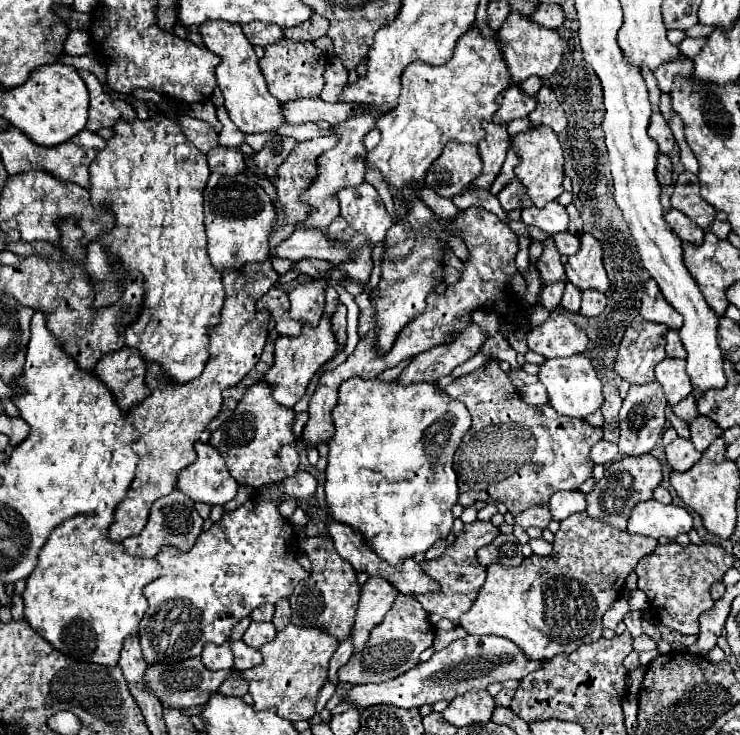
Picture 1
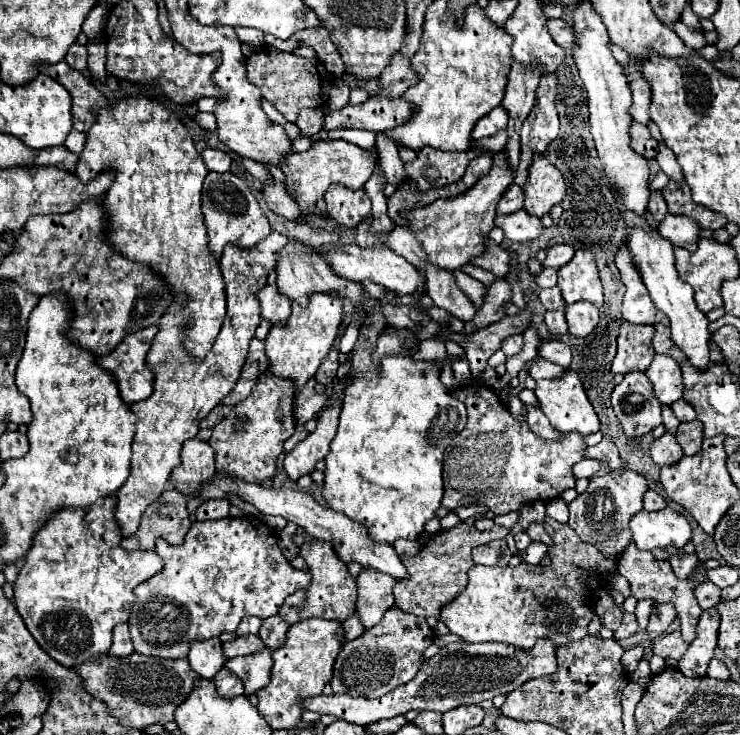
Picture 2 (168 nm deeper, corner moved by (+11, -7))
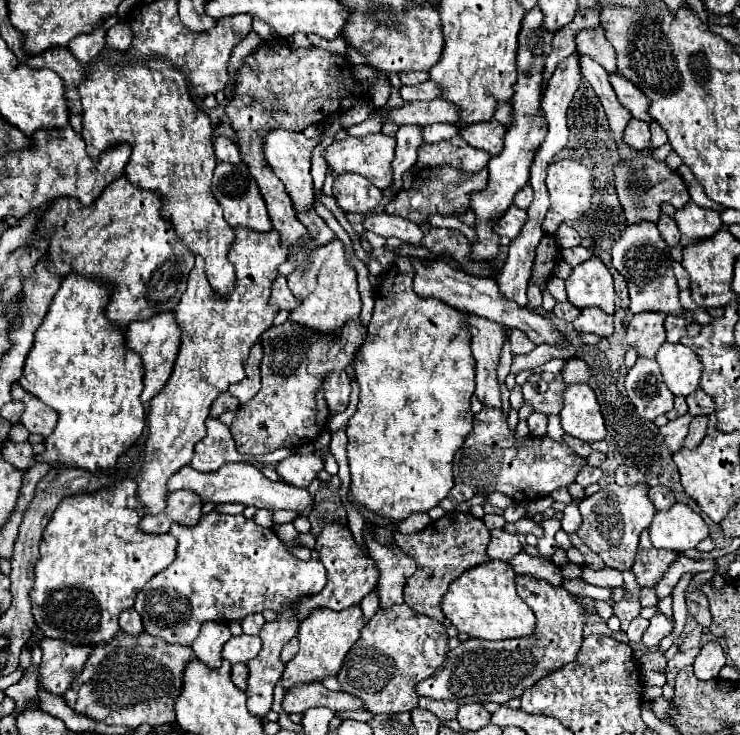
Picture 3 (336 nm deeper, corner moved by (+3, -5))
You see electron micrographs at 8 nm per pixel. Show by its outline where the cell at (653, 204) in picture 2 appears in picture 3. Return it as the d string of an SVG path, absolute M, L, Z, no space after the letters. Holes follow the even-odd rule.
M661 214L661 220L659 220L657 228L659 228L659 232L661 232L661 238L663 238L671 248L677 246L677 242L681 240L681 232L677 230L677 224L675 224L673 218L669 218L667 214Z

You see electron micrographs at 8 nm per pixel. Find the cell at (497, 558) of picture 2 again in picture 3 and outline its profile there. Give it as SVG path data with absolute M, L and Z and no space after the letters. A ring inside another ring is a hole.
M503 528L501 530L491 530L491 542L489 542L489 548L487 548L489 558L509 562L521 550L523 550L523 544L521 544L517 534L509 534Z

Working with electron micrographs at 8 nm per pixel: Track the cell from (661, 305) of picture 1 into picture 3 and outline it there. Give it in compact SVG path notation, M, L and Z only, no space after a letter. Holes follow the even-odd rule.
M641 222L627 226L621 234L621 238L611 248L611 264L613 268L625 276L627 290L629 290L629 310L633 314L637 312L665 312L679 316L681 304L679 304L679 288L677 278L671 268L671 250L661 238L659 230L651 222Z

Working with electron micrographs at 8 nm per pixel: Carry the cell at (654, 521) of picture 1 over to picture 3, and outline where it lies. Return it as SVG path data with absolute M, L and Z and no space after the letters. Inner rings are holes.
M675 504L671 510L655 514L649 536L655 548L685 552L709 536L709 526L687 504Z

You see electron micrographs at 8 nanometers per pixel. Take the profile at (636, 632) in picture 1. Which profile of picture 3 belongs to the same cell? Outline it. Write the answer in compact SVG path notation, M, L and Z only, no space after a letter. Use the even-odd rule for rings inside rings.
M635 618L631 624L629 624L629 628L627 628L627 638L629 638L629 642L633 642L633 644L637 644L637 642L641 642L641 636L643 636L643 632L647 630L647 626L649 626L649 620L645 620L645 618Z

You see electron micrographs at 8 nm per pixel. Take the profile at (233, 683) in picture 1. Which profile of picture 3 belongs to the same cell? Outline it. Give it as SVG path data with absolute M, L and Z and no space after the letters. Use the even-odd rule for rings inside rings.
M235 664L233 670L231 670L231 680L237 688L245 690L247 688L247 676L249 676L249 670L245 664Z

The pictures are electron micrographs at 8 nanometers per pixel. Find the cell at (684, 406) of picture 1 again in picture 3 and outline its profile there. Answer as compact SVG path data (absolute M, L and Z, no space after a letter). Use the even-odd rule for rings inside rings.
M701 388L687 396L687 404L691 416L709 416L715 410L713 398L709 398L709 394L705 394Z

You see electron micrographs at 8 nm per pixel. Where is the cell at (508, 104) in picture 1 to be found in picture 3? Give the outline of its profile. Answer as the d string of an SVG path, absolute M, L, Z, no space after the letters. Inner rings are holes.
M497 120L489 122L479 122L479 124L469 124L467 128L461 130L461 136L475 148L489 152L491 156L497 156L503 146L503 136L505 136L505 126L499 124Z

